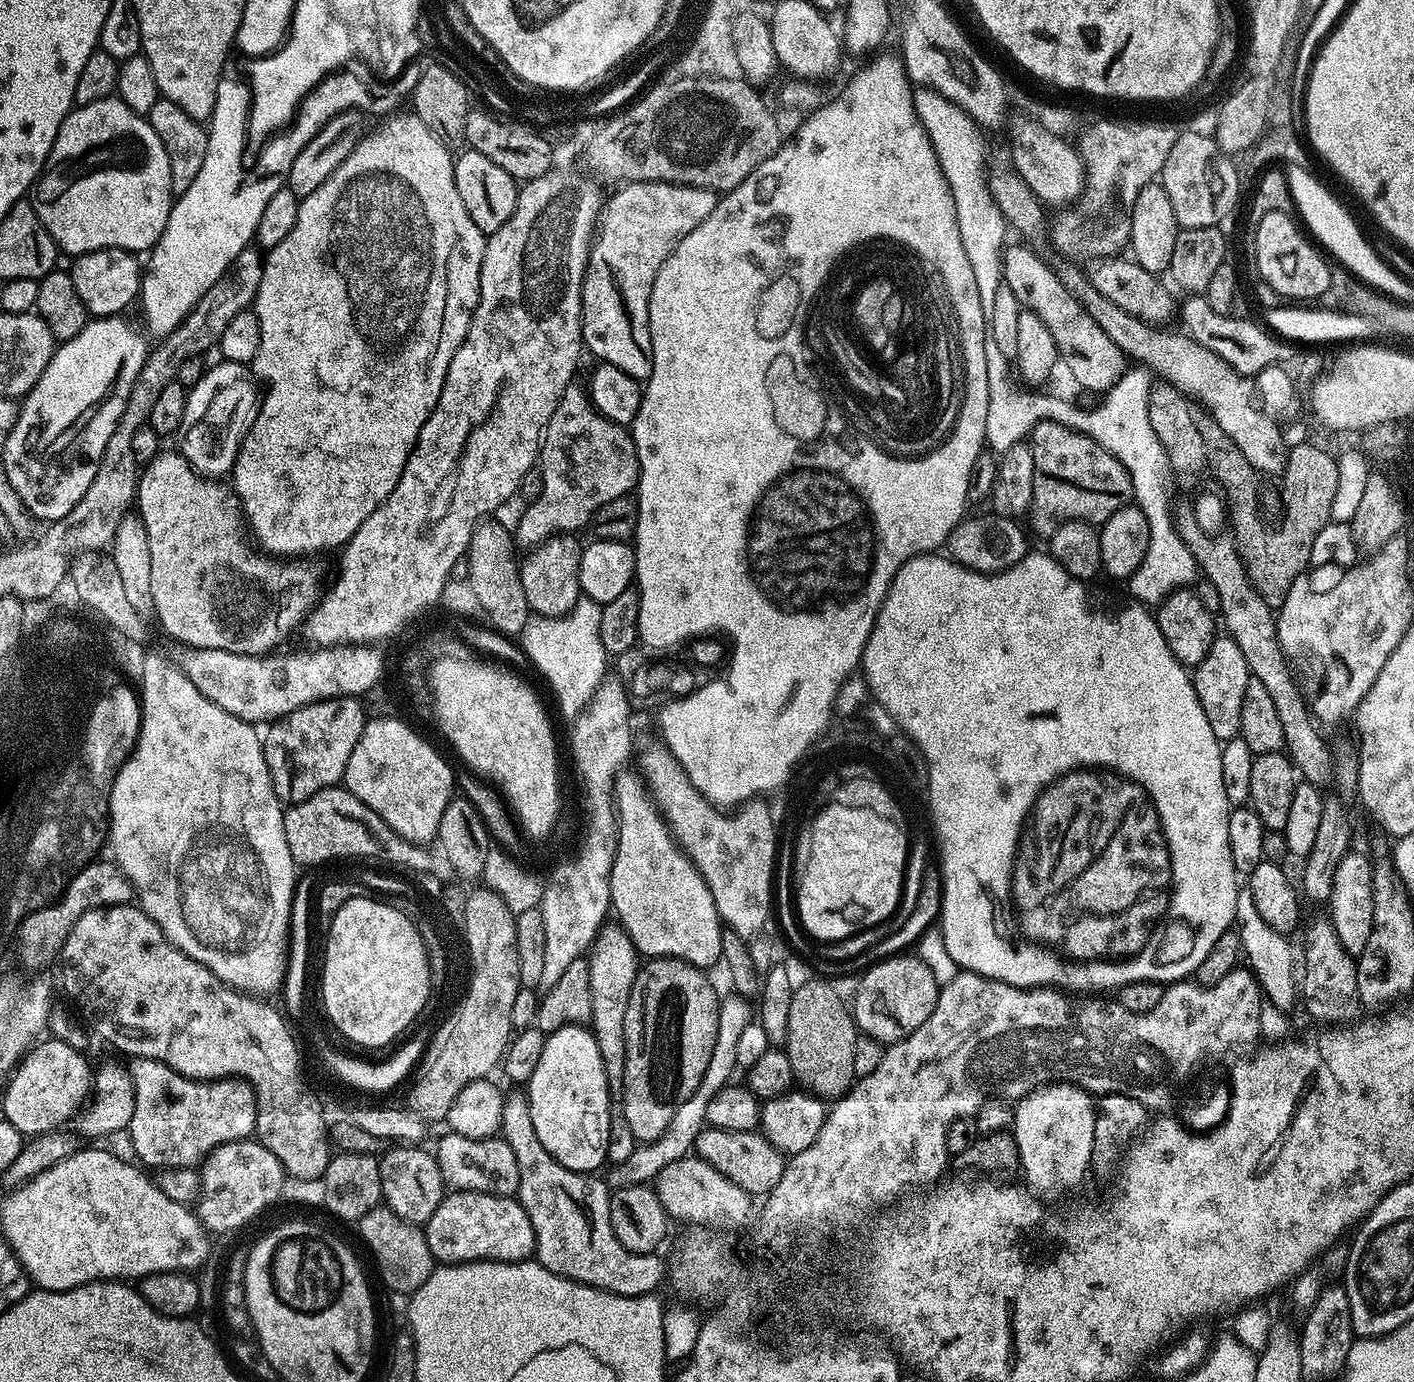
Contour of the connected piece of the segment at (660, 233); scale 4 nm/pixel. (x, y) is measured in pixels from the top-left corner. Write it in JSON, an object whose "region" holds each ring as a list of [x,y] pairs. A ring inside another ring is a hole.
{"region":[[[643,180],[637,184],[625,183],[617,188],[620,189],[609,198],[608,205],[605,208],[603,205],[599,209],[594,239],[588,249],[588,269],[584,271],[582,294],[580,295],[580,335],[583,347],[587,351],[589,348],[597,356],[595,358],[597,361],[618,366],[618,370],[630,374],[635,380],[644,382],[652,374],[652,343],[650,342],[650,326],[648,325],[648,307],[650,306],[650,290],[654,286],[654,278],[658,274],[662,262],[666,262],[666,258],[670,258],[670,254],[676,249],[678,242],[682,242],[682,238],[686,238],[686,234],[690,234],[690,230],[694,230],[694,226],[701,224],[710,214],[710,210],[714,210],[718,196],[717,193],[705,188],[691,188],[685,184],[666,184],[659,180]]]}

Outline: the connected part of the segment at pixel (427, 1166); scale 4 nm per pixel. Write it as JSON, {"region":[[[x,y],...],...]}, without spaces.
{"region":[[[392,1146],[379,1157],[383,1203],[394,1210],[398,1218],[406,1218],[406,1222],[421,1226],[427,1224],[430,1214],[438,1210],[446,1195],[446,1185],[435,1155],[422,1149],[420,1146]]]}

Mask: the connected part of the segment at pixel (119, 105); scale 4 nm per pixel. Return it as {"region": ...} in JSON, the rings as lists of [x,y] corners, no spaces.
{"region":[[[115,95],[107,96],[106,99],[98,102],[73,107],[72,111],[68,113],[68,117],[64,119],[58,130],[58,138],[54,138],[54,146],[46,158],[44,168],[36,177],[35,192],[34,203],[38,218],[42,218],[46,230],[54,238],[57,249],[68,253],[73,258],[103,248],[120,248],[124,252],[135,252],[137,254],[147,253],[158,242],[162,230],[166,230],[166,222],[170,218],[170,210],[174,203],[172,187],[170,186],[170,158],[166,158],[166,146],[162,146],[158,134],[148,124],[147,119],[139,116],[134,110],[130,110],[130,106],[123,104]]]}

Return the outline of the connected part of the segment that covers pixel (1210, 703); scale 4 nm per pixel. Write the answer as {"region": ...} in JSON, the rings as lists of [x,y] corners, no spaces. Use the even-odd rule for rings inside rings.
{"region":[[[1226,634],[1217,635],[1206,658],[1195,665],[1191,677],[1198,702],[1202,702],[1202,710],[1206,710],[1206,722],[1210,722],[1210,730],[1214,730],[1214,738],[1221,742],[1237,739],[1242,726],[1242,702],[1246,698],[1246,686],[1250,679],[1246,658],[1242,658],[1238,642],[1234,642]]]}

